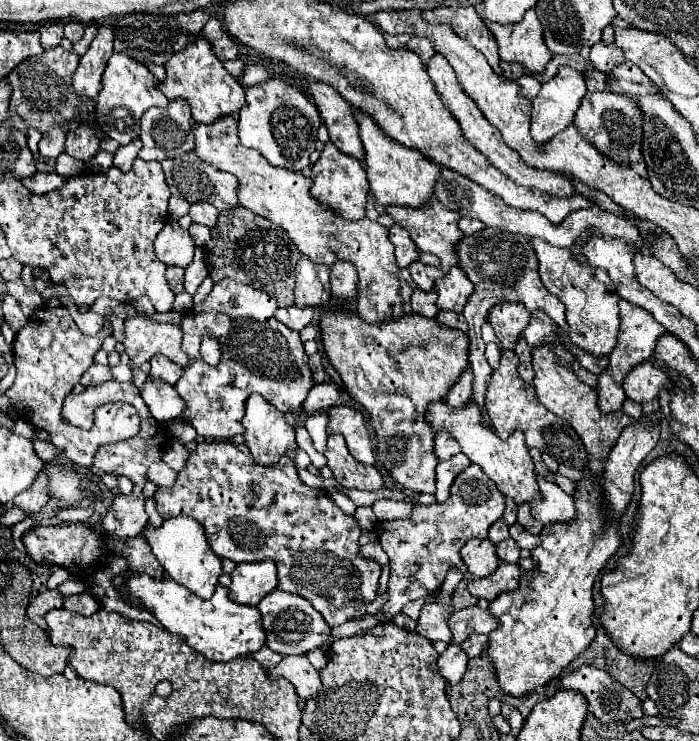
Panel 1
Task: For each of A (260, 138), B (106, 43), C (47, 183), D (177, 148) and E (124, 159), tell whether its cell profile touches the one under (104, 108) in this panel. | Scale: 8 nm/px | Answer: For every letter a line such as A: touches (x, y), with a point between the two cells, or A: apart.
A: apart
B: touches (102, 76)
C: apart
D: touches (145, 111)
E: touches (130, 142)

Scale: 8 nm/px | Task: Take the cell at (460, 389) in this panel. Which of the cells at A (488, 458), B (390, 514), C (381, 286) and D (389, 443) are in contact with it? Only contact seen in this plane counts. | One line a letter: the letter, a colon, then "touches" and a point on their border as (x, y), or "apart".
A: touches (456, 406)
B: apart
C: apart
D: touches (455, 380)

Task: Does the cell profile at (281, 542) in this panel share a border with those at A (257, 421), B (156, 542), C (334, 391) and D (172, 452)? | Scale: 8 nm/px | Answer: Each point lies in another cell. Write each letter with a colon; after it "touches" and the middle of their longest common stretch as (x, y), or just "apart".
A: touches (257, 461)
B: touches (202, 527)
C: apart
D: touches (185, 462)

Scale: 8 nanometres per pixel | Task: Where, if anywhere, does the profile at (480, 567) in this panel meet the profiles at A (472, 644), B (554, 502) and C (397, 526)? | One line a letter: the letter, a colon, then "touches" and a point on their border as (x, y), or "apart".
A: apart
B: apart
C: touches (464, 545)

